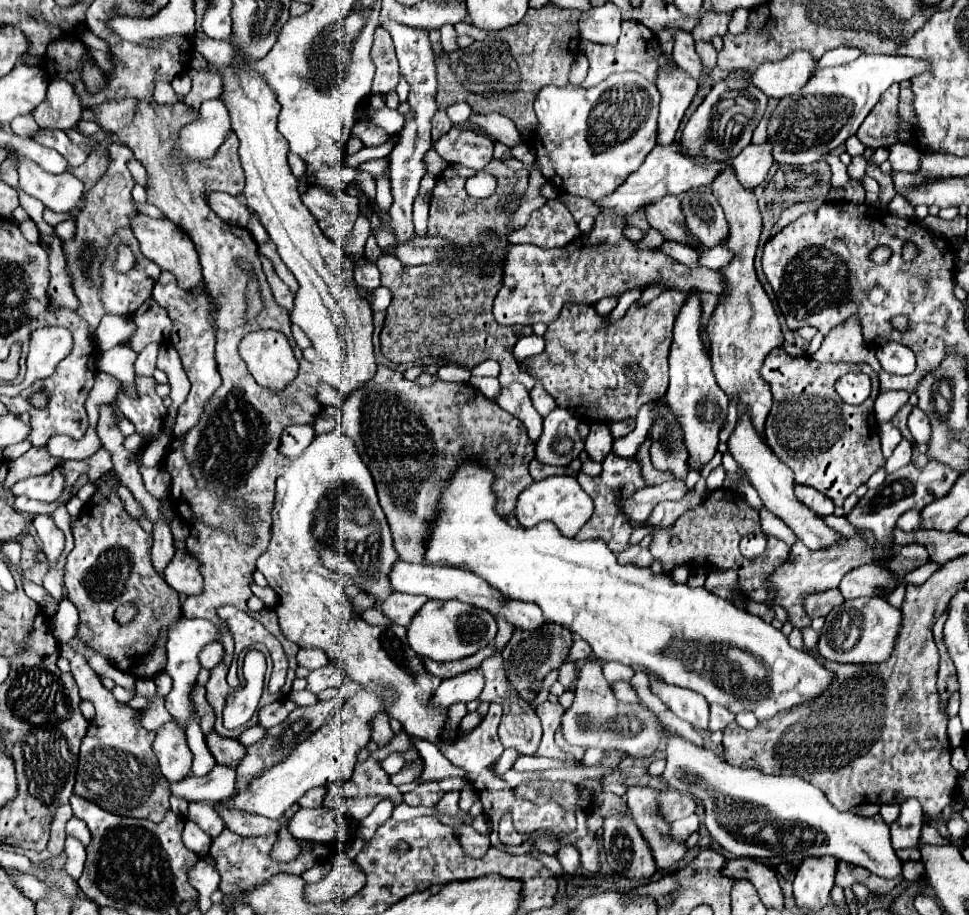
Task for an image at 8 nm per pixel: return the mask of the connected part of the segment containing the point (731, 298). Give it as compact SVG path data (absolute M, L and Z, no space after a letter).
M728 166L712 182L712 192L718 198L720 206L724 208L724 214L730 226L730 234L726 236L726 242L722 242L722 246L734 254L732 260L718 270L724 278L724 292L718 294L718 306L714 308L714 314L710 316L710 322L706 326L714 376L718 386L728 396L732 392L742 392L738 410L748 408L756 430L762 432L764 420L772 406L772 394L770 394L770 384L760 376L760 368L762 368L762 362L766 360L766 354L782 346L784 342L774 306L768 294L764 292L754 270L754 256L756 256L758 238L762 232L762 216L760 216L754 192L742 190L742 184L738 182L738 178L734 178L732 166Z

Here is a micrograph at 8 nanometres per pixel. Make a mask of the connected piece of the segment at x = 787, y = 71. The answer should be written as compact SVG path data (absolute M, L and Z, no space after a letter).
M794 52L782 62L766 62L752 74L752 84L770 98L796 94L806 86L816 62L806 52Z

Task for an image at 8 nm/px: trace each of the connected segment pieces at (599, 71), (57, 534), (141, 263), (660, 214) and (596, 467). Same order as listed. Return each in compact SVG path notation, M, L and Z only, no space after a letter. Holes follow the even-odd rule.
M634 20L630 22L622 22L622 34L620 34L620 40L616 44L594 44L594 42L588 42L588 40L582 40L580 44L584 56L588 58L590 62L590 70L588 70L588 76L586 80L582 82L584 88L592 88L596 84L600 84L604 78L608 78L610 74L614 72L638 72L642 74L644 78L648 78L650 82L654 82L656 78L656 70L658 66L666 64L670 58L664 56L660 52L660 46L658 46L658 38L652 30L648 30L646 26L642 24L636 24Z
M36 516L32 520L36 532L38 532L38 538L42 540L42 550L44 554L50 558L50 568L54 568L56 564L56 558L62 554L62 548L64 548L64 532L54 524L54 520L50 516Z
M118 228L116 234L111 237L111 242L106 248L106 254L108 254L108 260L102 264L102 290L100 290L100 298L102 298L102 304L106 308L106 314L114 314L114 316L128 316L128 314L134 314L138 310L138 306L150 298L152 294L152 288L160 276L160 268L154 266L148 258L144 258L138 250L138 240L136 240L131 228ZM125 243L132 246L132 252L136 254L138 262L134 266L134 270L130 274L120 274L114 270L114 260L116 257L116 248L118 244Z
M666 196L666 198L662 198L662 202L654 202L654 206L646 206L644 214L646 214L650 226L660 230L666 240L700 246L700 242L696 238L692 238L686 230L684 216L680 210L680 200L676 196Z
M583 449L579 455L579 458L582 460L581 471L590 476L597 476L602 471L601 464L594 462Z

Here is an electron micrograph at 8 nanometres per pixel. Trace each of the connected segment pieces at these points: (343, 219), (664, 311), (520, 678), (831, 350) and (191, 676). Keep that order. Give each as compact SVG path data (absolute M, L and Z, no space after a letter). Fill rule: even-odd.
M310 186L302 194L302 202L330 240L346 238L358 218L358 200L348 196L346 190L318 190L318 186Z
M664 290L658 298L654 298L648 306L638 308L630 306L626 316L608 328L602 328L602 316L594 312L594 306L588 304L570 304L564 306L560 318L554 320L546 334L546 348L542 354L522 360L522 370L542 382L544 390L556 400L556 406L572 408L580 418L604 418L606 422L618 422L626 418L636 418L642 404L658 398L668 388L668 350L672 342L672 326L674 318L686 300L688 292ZM594 374L610 374L604 380L596 380Z
M548 622L546 626L542 626L540 630L534 630L534 632L524 632L524 630L514 630L510 642L504 646L502 650L502 658L504 658L504 670L506 670L506 676L510 680L510 684L514 686L514 690L526 700L526 702L534 702L536 696L524 696L524 692L530 692L530 686L536 682L536 680L542 680L548 676L550 670L558 668L568 650L572 646L572 634L558 626L558 624L552 624Z
M850 318L844 324L836 326L822 342L820 350L814 354L806 354L816 362L878 362L874 350L864 342L858 320Z
M180 616L178 622L174 622L174 626L170 626L170 630L166 630L168 642L166 642L166 668L164 672L172 678L172 690L166 696L166 708L168 712L180 722L180 726L186 726L186 720L190 716L190 688L196 682L196 676L200 672L200 662L198 662L198 652L204 644L218 640L218 630L214 628L214 624L206 622L206 620L198 620L198 618L184 618Z

